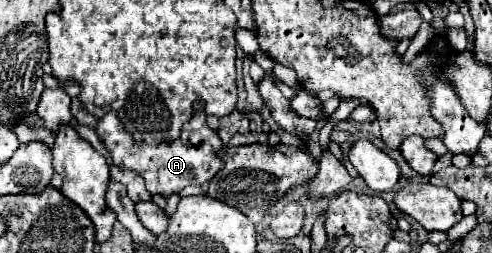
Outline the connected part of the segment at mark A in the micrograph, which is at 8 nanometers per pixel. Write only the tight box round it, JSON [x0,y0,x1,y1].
[95,110,223,198]

